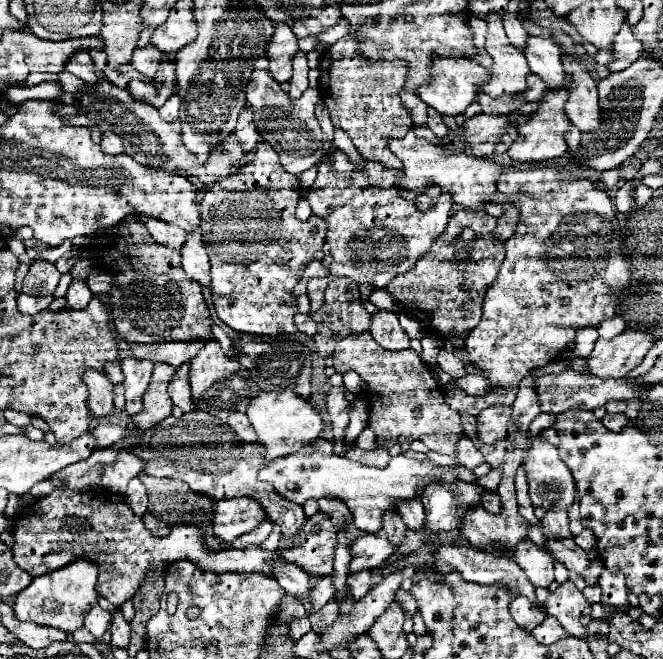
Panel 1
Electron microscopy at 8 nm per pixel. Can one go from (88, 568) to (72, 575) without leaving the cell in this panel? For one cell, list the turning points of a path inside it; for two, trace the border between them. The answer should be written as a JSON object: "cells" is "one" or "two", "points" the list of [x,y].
{"cells":"one","points":[[80,575]]}

